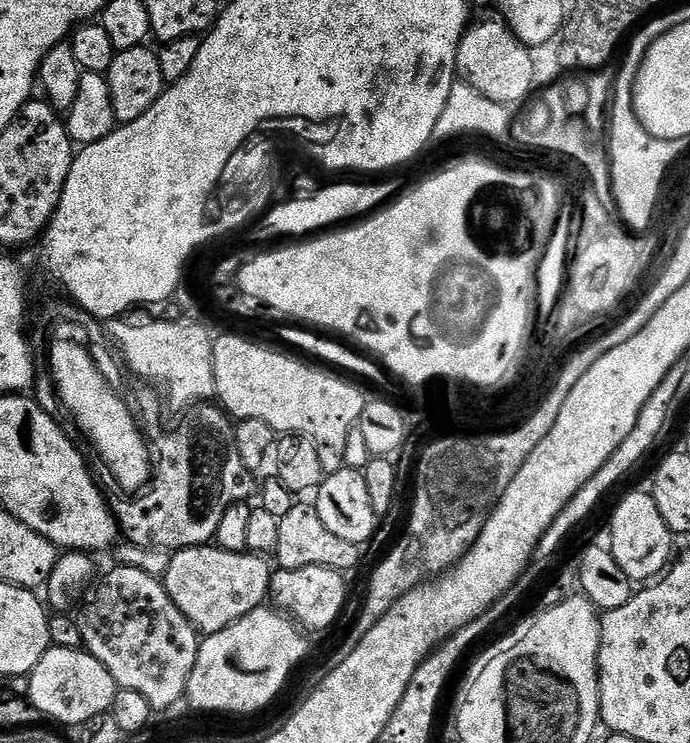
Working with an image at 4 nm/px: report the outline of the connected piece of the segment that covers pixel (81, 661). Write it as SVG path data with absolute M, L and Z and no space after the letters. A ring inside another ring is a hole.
M49 647L26 683L26 698L39 710L41 717L48 719L49 716L60 724L76 726L82 726L90 718L109 711L118 691L110 670L106 670L106 666L102 666L102 662L98 662L98 658L91 656L87 650L79 648Z

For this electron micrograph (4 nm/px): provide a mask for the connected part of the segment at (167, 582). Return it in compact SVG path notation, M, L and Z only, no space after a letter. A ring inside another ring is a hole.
M215 546L182 548L169 559L168 569L162 577L164 589L170 594L170 598L174 598L174 606L178 606L182 614L186 614L186 618L196 627L197 632L201 634L217 632L238 622L269 599L274 568L271 563L268 565L268 562L265 557L257 556L247 550L227 552Z

